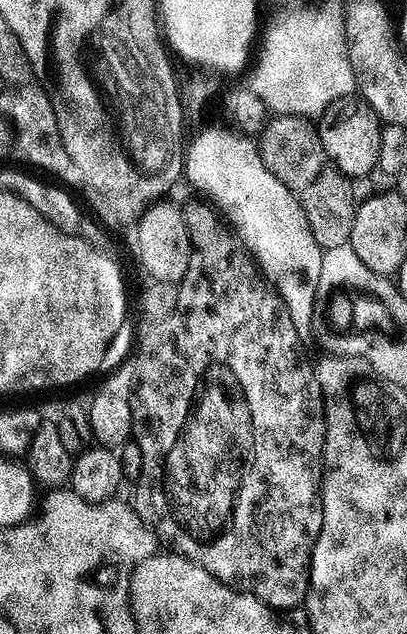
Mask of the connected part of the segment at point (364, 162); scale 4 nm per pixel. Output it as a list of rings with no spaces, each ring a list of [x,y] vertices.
[[[352,96],[337,100],[317,119],[317,129],[321,136],[327,162],[352,180],[363,178],[366,174],[375,174],[381,152],[381,132],[383,126],[377,112],[362,98]]]

